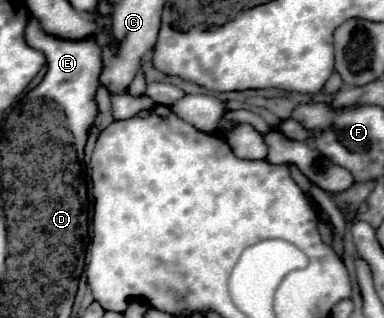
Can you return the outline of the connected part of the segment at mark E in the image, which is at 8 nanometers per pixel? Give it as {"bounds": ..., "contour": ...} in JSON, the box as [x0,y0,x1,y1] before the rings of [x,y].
{"bounds":[25,17,101,149],"contour":[[[29,17],[29,23],[25,27],[25,41],[33,49],[45,53],[47,57],[47,73],[43,81],[33,91],[29,91],[27,97],[31,101],[37,101],[37,99],[55,101],[55,105],[65,109],[67,133],[71,133],[71,145],[75,145],[75,149],[83,149],[87,141],[87,131],[93,125],[95,115],[97,115],[97,105],[93,101],[93,95],[99,87],[99,79],[97,79],[99,57],[101,57],[99,35],[85,37],[83,41],[59,41],[59,37],[47,37],[47,33],[39,29],[39,21],[35,21],[35,17]]]}

